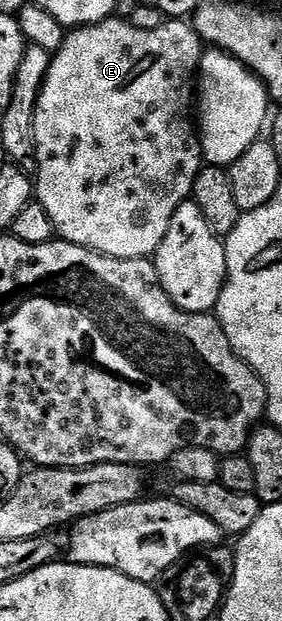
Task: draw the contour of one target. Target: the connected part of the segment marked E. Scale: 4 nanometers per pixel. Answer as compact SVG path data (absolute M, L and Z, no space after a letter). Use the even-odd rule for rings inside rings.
M111 17L99 23L89 23L86 27L73 28L60 49L53 52L50 68L40 89L40 97L36 101L34 161L38 176L35 174L32 182L36 201L44 209L44 213L48 213L48 221L52 221L55 236L61 242L80 245L113 259L150 259L157 251L160 241L164 241L164 233L168 233L168 225L172 225L176 209L193 196L194 182L204 166L200 135L191 115L192 100L196 95L194 82L204 44L194 32L193 26L186 21L164 21L160 29L136 29L125 18L118 18Z

